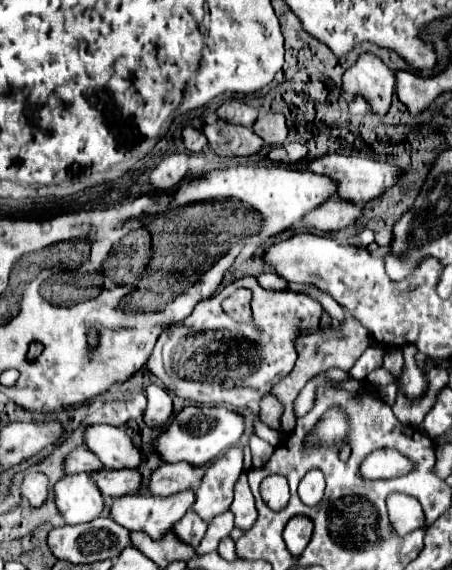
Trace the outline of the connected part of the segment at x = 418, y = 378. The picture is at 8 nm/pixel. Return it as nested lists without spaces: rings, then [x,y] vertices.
[[[405,345],[405,347],[403,347],[405,373],[403,373],[403,381],[401,381],[401,391],[403,391],[409,399],[417,399],[417,397],[421,397],[423,391],[425,391],[425,375],[415,367],[415,359],[413,359],[415,353],[417,353],[415,345]]]

